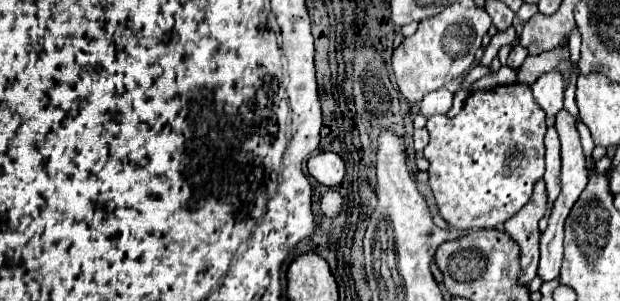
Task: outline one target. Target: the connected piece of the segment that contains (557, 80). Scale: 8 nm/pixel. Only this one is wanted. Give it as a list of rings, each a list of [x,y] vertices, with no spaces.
[[[556,70],[542,74],[538,82],[532,86],[532,96],[536,98],[538,106],[546,112],[546,116],[554,116],[556,110],[562,108],[562,100],[564,100],[562,76]]]

